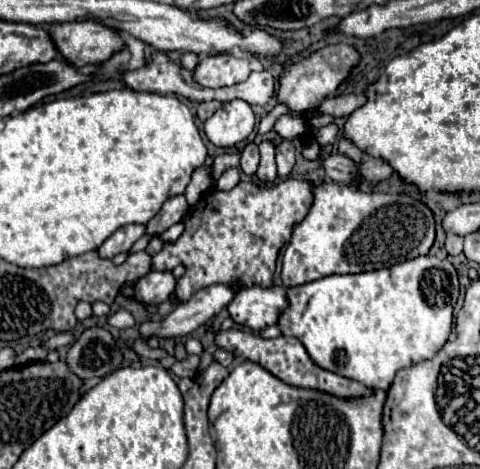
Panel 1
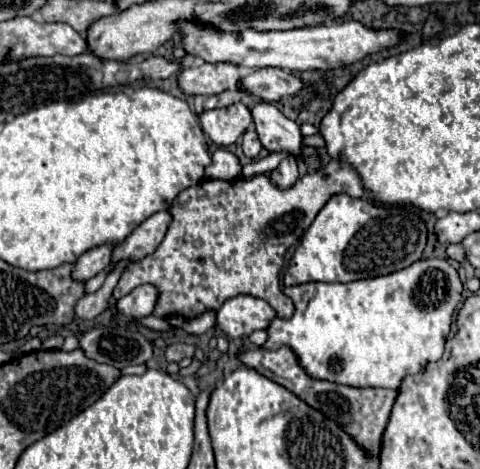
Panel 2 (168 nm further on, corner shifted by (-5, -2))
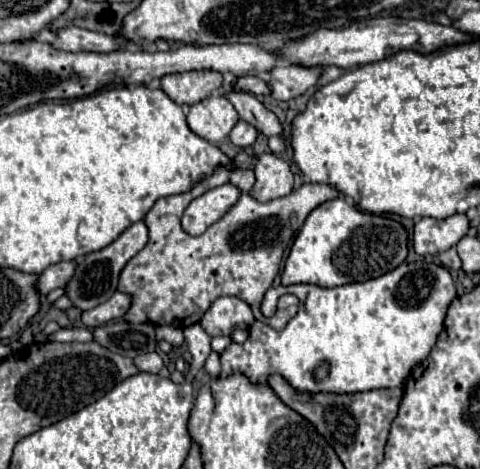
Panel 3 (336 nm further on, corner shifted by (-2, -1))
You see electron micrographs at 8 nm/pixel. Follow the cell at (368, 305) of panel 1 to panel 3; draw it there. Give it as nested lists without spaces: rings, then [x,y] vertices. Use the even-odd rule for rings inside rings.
[[[403,262],[399,268],[379,278],[335,288],[323,288],[313,284],[269,288],[261,304],[261,312],[265,317],[271,317],[276,312],[278,297],[283,294],[295,294],[301,300],[299,312],[289,320],[283,330],[273,330],[263,322],[255,322],[249,328],[249,340],[245,344],[231,342],[227,350],[223,350],[221,376],[229,376],[233,370],[237,370],[253,382],[265,382],[269,374],[277,372],[285,376],[285,380],[299,392],[351,394],[375,388],[403,386],[413,366],[417,366],[433,350],[437,336],[443,330],[447,306],[457,296],[449,270],[429,262]]]

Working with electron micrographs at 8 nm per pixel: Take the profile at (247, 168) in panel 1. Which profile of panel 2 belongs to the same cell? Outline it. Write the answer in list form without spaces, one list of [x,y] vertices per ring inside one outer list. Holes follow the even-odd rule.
[[[248,127],[248,129],[244,131],[244,135],[242,135],[242,151],[244,151],[244,155],[250,157],[250,159],[256,159],[256,157],[260,155],[262,143],[260,143],[254,127]]]

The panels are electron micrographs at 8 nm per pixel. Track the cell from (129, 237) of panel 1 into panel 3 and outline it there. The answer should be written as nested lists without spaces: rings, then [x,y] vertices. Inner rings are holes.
[[[71,260],[71,262],[53,264],[47,270],[43,270],[41,276],[39,276],[39,290],[41,290],[41,294],[47,294],[47,292],[51,292],[55,288],[65,286],[65,282],[69,282],[69,278],[73,278],[75,268],[77,268],[77,262]]]

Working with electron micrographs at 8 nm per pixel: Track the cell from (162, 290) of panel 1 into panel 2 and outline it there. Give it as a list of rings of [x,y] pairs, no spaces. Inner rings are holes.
[[[140,285],[116,301],[116,307],[120,313],[124,313],[126,317],[138,317],[138,319],[150,315],[154,305],[156,305],[156,287],[152,285]]]

